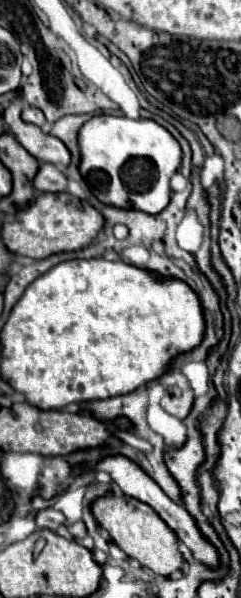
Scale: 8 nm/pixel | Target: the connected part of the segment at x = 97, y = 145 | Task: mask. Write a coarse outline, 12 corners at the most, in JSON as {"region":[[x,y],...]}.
{"region":[[94,116],[80,174],[108,206],[160,214],[182,150],[154,120]]}

